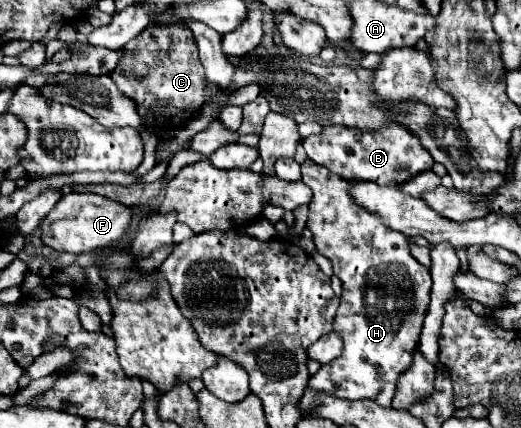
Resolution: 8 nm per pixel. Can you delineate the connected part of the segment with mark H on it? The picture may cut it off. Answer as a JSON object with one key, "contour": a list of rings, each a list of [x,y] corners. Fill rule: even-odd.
{"contour":[[[307,159],[301,165],[301,181],[311,187],[313,199],[309,203],[309,219],[307,227],[313,233],[313,241],[317,251],[333,263],[333,273],[343,281],[341,305],[335,315],[333,331],[343,339],[343,353],[309,379],[309,387],[315,391],[325,391],[343,399],[373,399],[381,407],[391,407],[391,401],[397,393],[397,379],[411,367],[421,325],[429,307],[429,291],[431,291],[431,271],[421,265],[409,251],[409,239],[403,233],[395,233],[395,229],[387,229],[375,213],[367,213],[361,205],[355,205],[347,185],[349,181],[323,169],[323,165],[315,165],[315,161]]]}

